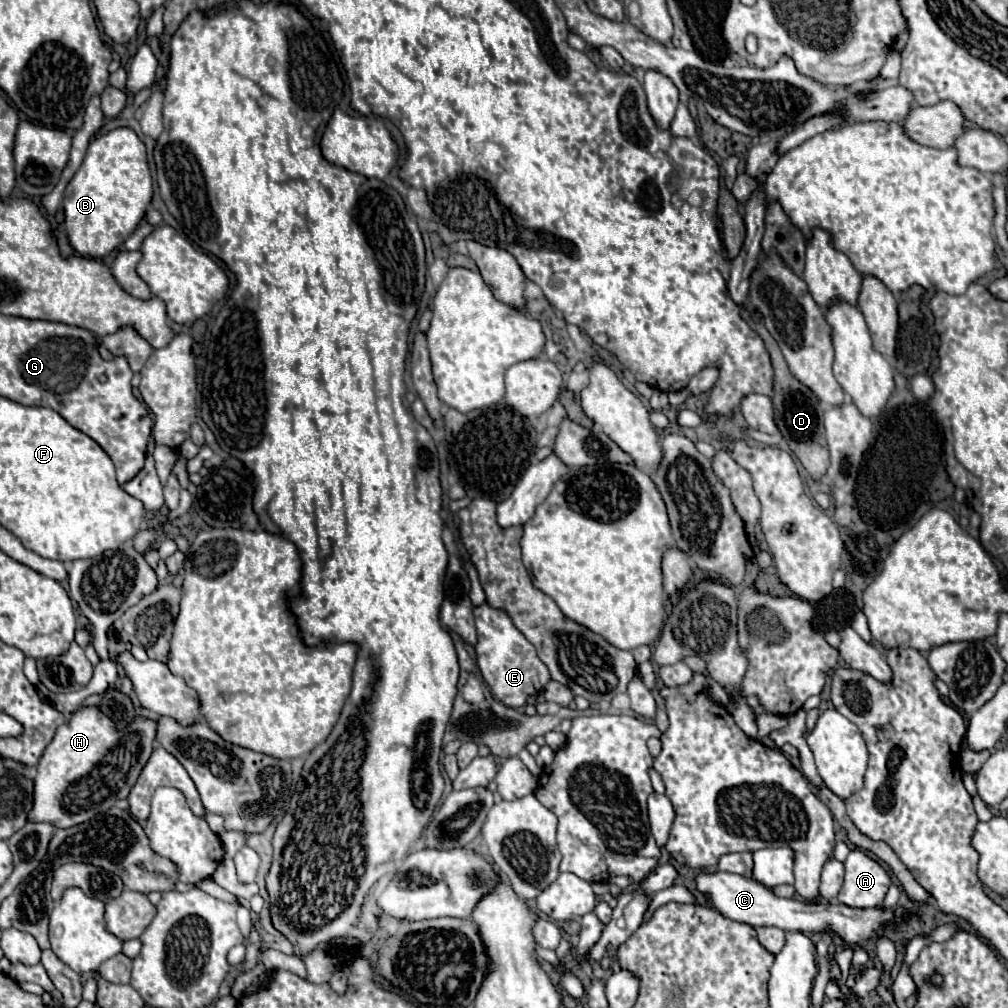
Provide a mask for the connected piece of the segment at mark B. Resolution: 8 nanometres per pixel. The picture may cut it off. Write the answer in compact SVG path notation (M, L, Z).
M117 127L89 143L87 155L65 189L65 231L79 255L103 257L121 247L145 217L153 197L153 179L145 145L129 127Z

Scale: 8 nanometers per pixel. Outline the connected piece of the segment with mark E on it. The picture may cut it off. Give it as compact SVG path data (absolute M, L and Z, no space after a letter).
M487 603L475 607L475 627L477 665L491 693L507 707L523 707L527 703L527 697L535 695L551 679L547 667L543 667L543 661L535 655L535 647L531 647L531 643L527 643L527 639L523 639L523 635L515 631L515 625L511 623L511 619L507 619L507 615L503 615L503 611L491 609L487 607Z

